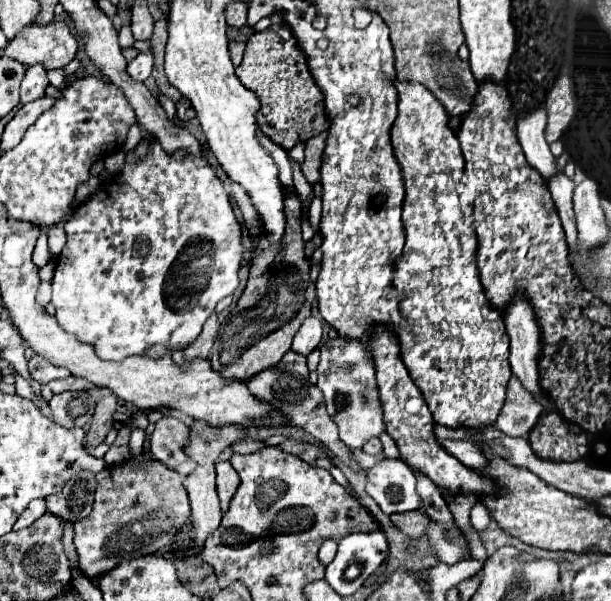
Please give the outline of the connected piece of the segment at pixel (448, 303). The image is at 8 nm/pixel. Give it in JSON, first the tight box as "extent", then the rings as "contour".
{"extent":[391,82,513,430],"contour":[[[395,82],[395,86],[399,90],[399,114],[391,128],[391,144],[405,180],[405,246],[401,256],[395,258],[393,288],[399,292],[401,300],[397,306],[399,318],[393,322],[393,330],[399,338],[403,364],[423,392],[433,422],[447,428],[471,426],[483,430],[495,424],[505,404],[507,382],[513,372],[509,366],[509,340],[503,318],[487,302],[477,274],[477,230],[473,217],[475,176],[473,170],[465,170],[457,130],[449,127],[449,116],[443,104],[421,84]]]}

